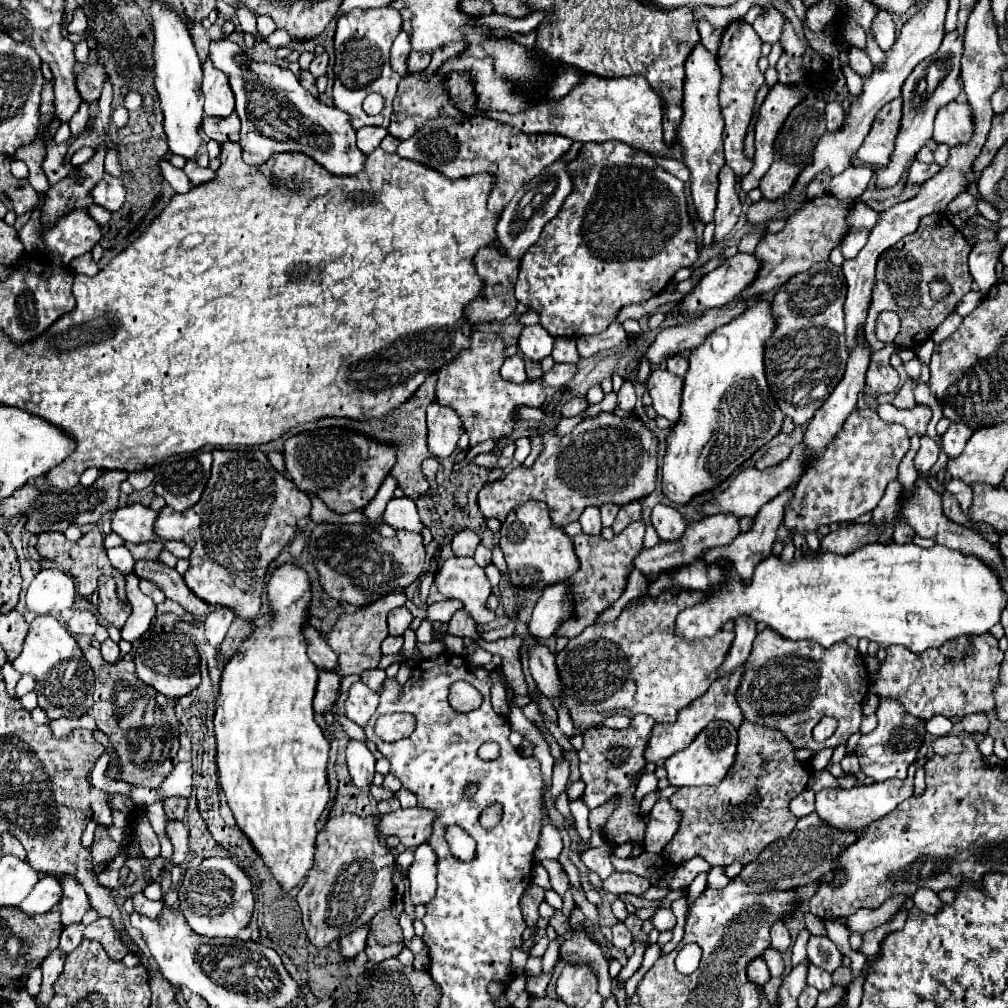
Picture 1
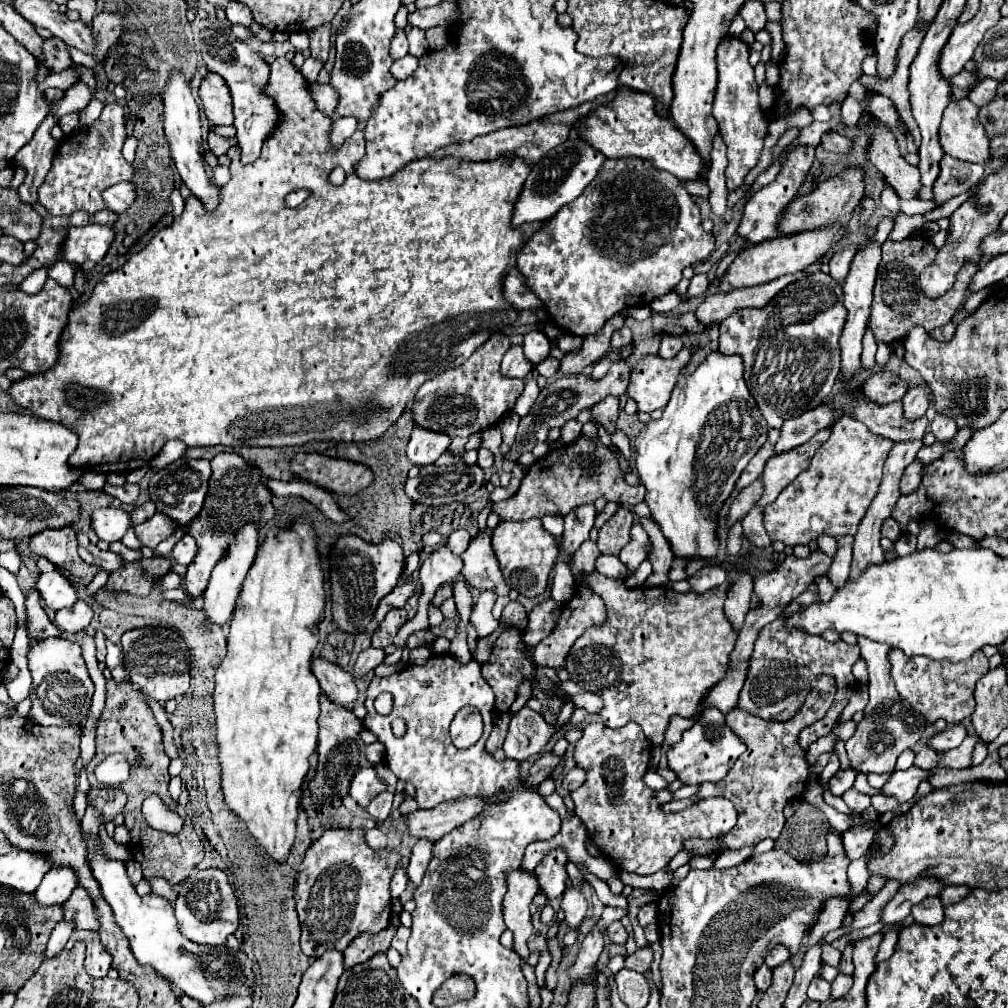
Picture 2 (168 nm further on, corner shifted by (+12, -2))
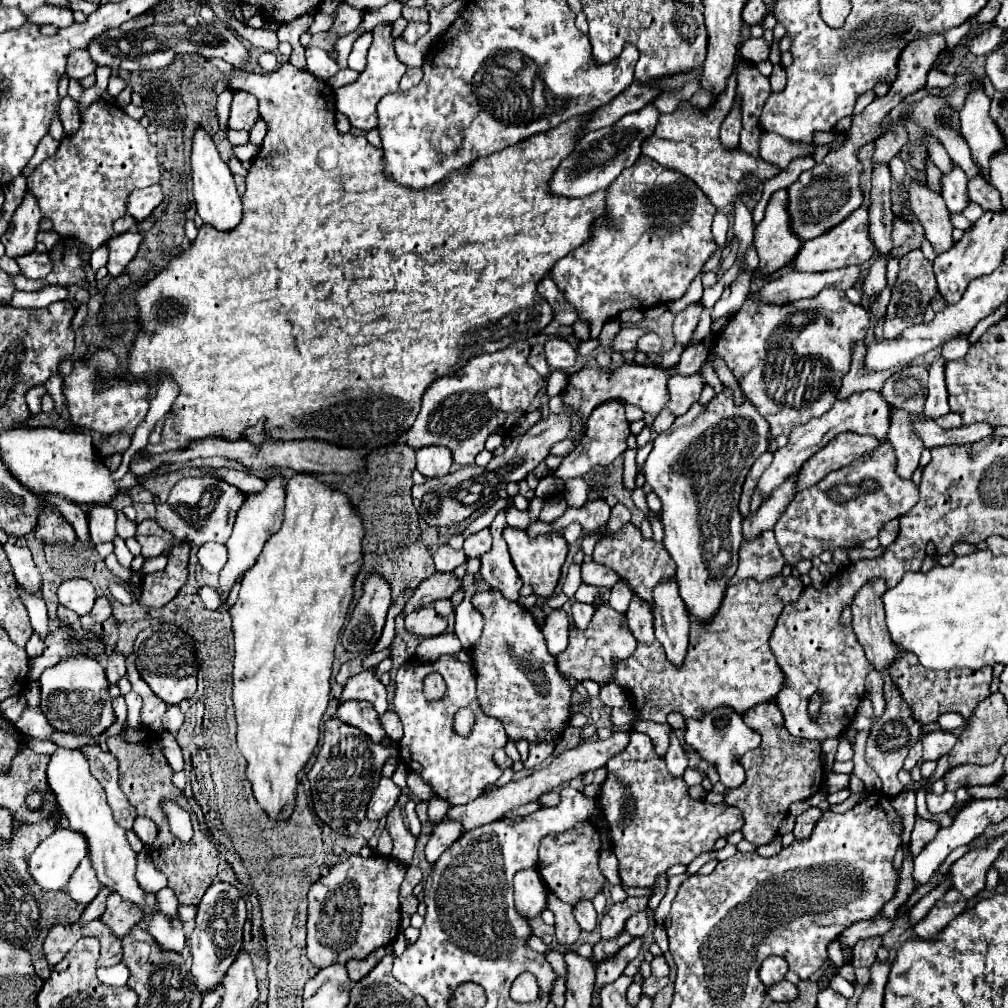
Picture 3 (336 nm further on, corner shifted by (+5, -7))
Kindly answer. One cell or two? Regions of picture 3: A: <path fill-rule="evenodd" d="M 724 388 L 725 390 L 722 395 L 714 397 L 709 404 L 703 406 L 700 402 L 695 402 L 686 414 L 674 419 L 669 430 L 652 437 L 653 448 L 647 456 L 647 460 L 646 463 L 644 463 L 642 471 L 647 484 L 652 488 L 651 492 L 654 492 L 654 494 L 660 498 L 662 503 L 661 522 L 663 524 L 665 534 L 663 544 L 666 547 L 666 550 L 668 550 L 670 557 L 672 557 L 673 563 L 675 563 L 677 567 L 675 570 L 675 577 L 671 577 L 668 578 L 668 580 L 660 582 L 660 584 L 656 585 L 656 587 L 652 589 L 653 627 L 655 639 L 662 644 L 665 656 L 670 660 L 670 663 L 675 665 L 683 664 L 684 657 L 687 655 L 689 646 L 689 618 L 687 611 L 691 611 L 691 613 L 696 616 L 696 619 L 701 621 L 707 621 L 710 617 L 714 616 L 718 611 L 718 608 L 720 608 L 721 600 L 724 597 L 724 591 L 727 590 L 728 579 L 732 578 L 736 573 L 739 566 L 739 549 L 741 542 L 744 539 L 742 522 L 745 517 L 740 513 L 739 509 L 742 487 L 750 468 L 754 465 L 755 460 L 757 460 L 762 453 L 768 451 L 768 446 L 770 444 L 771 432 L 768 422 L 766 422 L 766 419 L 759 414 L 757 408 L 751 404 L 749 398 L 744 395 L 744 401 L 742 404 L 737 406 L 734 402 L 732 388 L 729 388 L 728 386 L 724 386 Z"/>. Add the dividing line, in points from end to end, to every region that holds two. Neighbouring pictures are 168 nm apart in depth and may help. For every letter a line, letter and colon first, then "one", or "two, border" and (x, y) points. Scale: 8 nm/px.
A: two, border (675, 577), (679, 595), (687, 610)

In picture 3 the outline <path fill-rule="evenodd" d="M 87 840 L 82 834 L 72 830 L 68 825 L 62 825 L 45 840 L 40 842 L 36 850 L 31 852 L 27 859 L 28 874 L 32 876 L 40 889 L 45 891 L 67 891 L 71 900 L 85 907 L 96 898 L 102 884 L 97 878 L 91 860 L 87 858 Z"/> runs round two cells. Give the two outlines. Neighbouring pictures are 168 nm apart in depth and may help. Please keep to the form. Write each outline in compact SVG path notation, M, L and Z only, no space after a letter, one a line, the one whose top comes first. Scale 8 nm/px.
M62 825L45 840L40 842L36 850L31 852L27 859L28 874L32 876L40 889L45 891L63 891L68 885L72 873L80 864L80 861L87 857L87 840L82 834L72 830L68 825Z
M84 857L72 873L65 891L68 896L71 896L71 900L86 907L92 903L102 888L102 884L91 866L91 860Z

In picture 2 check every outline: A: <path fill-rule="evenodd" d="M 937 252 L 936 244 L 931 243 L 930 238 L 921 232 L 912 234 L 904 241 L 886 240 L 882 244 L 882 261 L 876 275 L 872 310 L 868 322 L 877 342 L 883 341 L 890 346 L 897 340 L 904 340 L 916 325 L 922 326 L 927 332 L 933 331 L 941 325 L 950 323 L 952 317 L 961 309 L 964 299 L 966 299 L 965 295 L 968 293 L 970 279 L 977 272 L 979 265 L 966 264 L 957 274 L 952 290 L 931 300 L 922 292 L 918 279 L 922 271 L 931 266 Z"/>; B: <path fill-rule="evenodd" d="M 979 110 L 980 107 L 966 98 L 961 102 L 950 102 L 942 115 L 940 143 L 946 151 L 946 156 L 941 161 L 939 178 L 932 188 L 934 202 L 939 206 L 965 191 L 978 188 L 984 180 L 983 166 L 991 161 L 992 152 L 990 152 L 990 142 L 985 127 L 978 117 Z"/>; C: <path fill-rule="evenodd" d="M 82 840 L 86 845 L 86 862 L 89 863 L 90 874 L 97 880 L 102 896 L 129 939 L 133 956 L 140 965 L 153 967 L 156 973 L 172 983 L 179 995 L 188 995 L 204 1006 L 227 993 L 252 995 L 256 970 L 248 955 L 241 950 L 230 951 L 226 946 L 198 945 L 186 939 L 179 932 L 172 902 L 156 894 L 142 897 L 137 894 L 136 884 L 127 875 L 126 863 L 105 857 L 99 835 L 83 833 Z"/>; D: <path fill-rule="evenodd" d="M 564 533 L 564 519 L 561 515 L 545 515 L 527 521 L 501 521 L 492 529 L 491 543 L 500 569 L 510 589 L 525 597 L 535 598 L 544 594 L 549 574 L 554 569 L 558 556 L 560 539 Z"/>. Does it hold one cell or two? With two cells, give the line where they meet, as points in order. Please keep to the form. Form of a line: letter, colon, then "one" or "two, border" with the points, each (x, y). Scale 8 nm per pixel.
A: one
B: two, border (946, 156), (950, 155), (982, 166)
C: one
D: two, border (541, 518), (542, 526), (559, 540)

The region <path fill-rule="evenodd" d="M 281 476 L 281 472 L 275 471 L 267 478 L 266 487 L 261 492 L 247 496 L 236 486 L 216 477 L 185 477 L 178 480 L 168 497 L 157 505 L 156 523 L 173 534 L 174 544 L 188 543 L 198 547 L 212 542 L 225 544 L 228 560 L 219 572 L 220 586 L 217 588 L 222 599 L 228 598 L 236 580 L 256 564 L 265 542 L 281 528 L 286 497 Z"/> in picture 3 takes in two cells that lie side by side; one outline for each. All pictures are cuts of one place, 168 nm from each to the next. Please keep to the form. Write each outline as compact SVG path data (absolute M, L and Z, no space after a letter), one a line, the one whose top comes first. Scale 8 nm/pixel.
M275 471L270 478L267 478L266 487L261 492L247 495L240 511L236 515L230 539L225 543L228 560L219 572L220 586L218 586L217 591L222 596L222 599L228 598L228 594L232 592L236 580L256 564L256 559L262 552L265 542L274 532L281 528L286 497L281 476L281 472Z
M185 477L178 480L168 497L157 505L155 519L164 531L173 534L174 544L188 543L198 547L212 542L225 544L230 539L236 515L245 499L246 496L236 486L216 477Z

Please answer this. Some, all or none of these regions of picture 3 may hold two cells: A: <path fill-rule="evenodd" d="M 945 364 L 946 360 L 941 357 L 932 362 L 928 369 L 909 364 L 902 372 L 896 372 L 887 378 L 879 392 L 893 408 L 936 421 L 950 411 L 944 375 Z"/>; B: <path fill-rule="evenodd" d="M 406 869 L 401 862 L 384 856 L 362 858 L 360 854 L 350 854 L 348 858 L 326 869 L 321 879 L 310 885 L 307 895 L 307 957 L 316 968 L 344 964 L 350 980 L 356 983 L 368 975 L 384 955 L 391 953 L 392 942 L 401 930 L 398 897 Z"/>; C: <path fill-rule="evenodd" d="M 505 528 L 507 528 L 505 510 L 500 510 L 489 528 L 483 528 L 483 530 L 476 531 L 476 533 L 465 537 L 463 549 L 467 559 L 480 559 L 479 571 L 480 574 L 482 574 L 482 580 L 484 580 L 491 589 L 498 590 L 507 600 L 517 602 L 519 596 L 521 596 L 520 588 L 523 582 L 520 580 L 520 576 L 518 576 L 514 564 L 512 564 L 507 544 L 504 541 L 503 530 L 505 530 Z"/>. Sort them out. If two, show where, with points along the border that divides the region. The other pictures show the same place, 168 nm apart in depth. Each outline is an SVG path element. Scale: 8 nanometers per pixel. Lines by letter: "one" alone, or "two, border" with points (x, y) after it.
A: two, border (927, 369), (927, 395), (923, 403), (922, 415)
B: two, border (390, 945), (380, 946), (365, 957), (351, 958), (344, 964)
C: two, border (489, 528), (491, 545), (478, 557)

